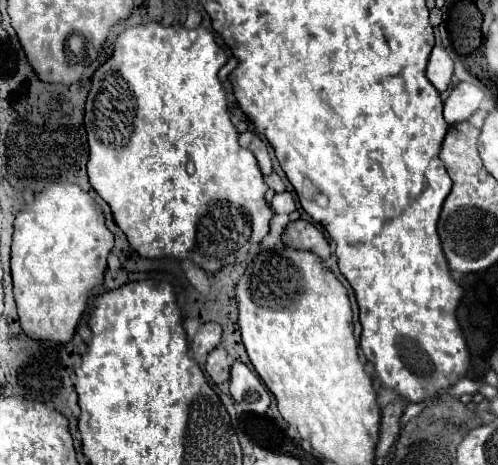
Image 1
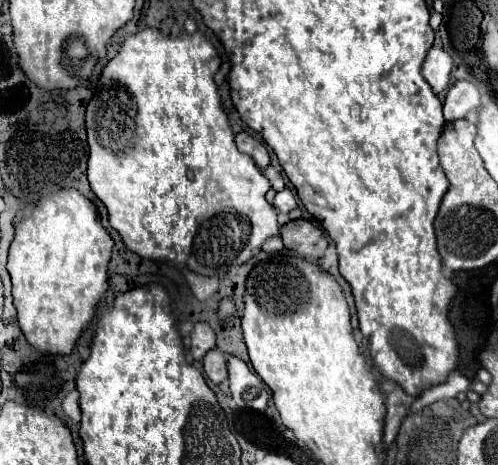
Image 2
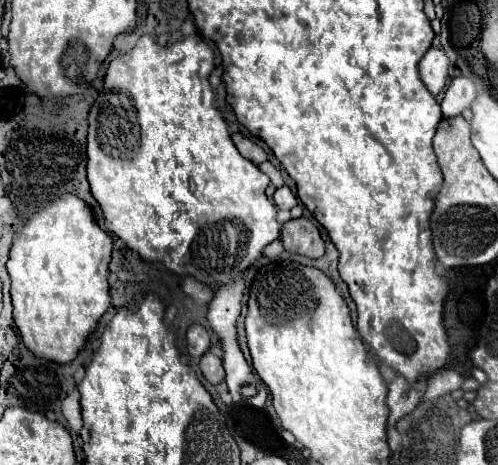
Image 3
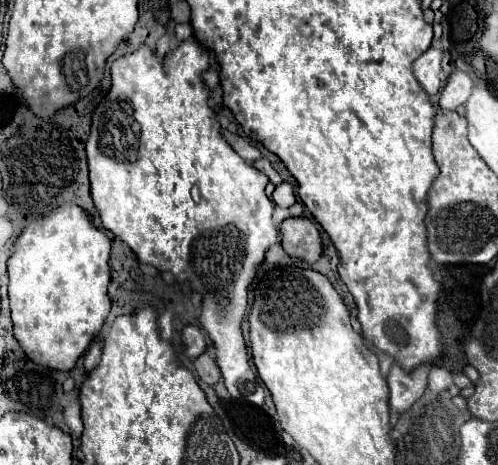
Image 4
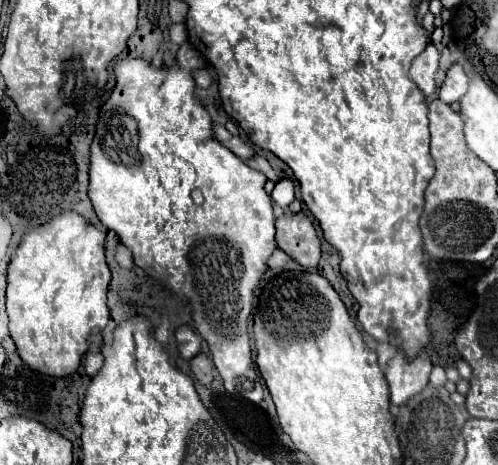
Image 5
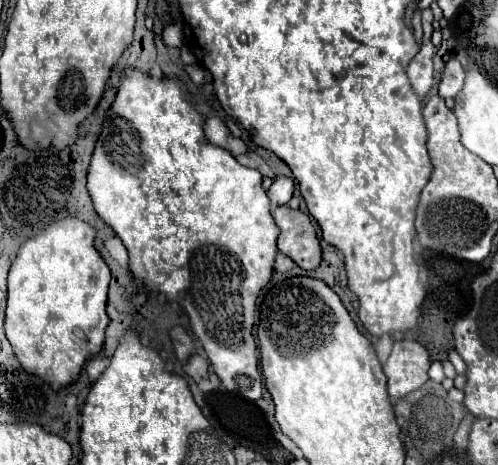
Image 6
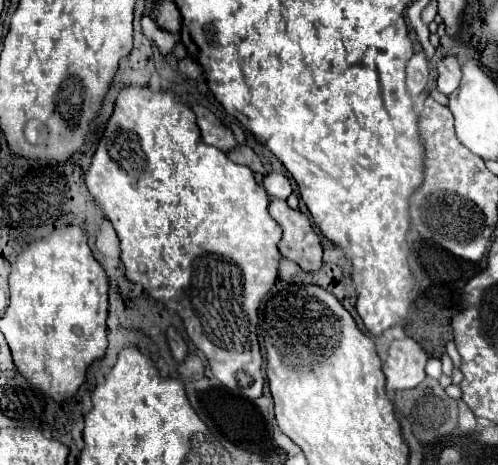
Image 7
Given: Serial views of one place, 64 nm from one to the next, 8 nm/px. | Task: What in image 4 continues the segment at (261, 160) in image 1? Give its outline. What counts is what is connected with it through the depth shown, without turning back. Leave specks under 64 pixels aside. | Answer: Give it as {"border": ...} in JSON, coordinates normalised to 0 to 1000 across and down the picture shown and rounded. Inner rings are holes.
{"border":[[[450,280],[450,297],[458,301],[458,310],[494,344],[494,348],[514,348],[518,340],[526,340],[522,323],[498,301],[498,297],[486,297],[478,288],[462,288],[458,280]]]}

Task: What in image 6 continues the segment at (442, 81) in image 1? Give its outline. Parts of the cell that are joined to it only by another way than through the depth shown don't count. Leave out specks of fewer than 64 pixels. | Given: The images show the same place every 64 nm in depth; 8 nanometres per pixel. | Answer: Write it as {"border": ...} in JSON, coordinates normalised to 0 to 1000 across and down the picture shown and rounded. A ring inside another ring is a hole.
{"border":[[[867,69],[851,73],[847,103],[827,125],[827,133],[823,133],[819,151],[815,151],[827,189],[831,189],[831,198],[843,211],[851,211],[867,194],[867,181],[871,181],[871,120],[876,120],[876,103],[871,103],[863,77],[867,77]]]}

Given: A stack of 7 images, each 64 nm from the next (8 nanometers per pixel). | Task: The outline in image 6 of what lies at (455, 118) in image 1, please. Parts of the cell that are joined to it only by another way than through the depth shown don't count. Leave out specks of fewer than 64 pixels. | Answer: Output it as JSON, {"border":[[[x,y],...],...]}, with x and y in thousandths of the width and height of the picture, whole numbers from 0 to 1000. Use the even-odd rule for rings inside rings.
{"border":[[[904,129],[888,151],[888,172],[884,172],[884,189],[880,189],[884,211],[892,211],[892,215],[916,211],[932,189],[932,172],[936,172],[936,155],[932,155],[928,138],[920,129]]]}

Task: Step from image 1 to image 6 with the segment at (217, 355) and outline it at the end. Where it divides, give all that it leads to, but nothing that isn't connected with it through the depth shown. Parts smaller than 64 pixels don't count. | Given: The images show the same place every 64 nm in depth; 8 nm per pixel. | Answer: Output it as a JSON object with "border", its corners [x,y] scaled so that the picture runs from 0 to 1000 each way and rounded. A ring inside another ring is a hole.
{"border":[[[386,761],[382,774],[369,783],[369,800],[378,809],[386,809],[394,822],[406,822],[406,817],[418,817],[418,809],[422,809],[422,783],[410,766]]]}

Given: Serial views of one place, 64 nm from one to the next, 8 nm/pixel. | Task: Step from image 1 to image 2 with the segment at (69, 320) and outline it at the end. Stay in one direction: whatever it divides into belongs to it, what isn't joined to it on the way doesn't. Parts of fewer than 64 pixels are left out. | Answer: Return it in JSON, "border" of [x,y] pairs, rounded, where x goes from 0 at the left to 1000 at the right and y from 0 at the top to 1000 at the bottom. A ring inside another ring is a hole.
{"border":[[[124,404],[80,430],[56,469],[32,482],[32,503],[20,525],[16,585],[24,594],[24,637],[36,667],[36,697],[56,735],[84,757],[141,761],[161,714],[189,680],[189,662],[217,624],[217,559],[229,516],[213,499],[181,426],[153,404]]]}

